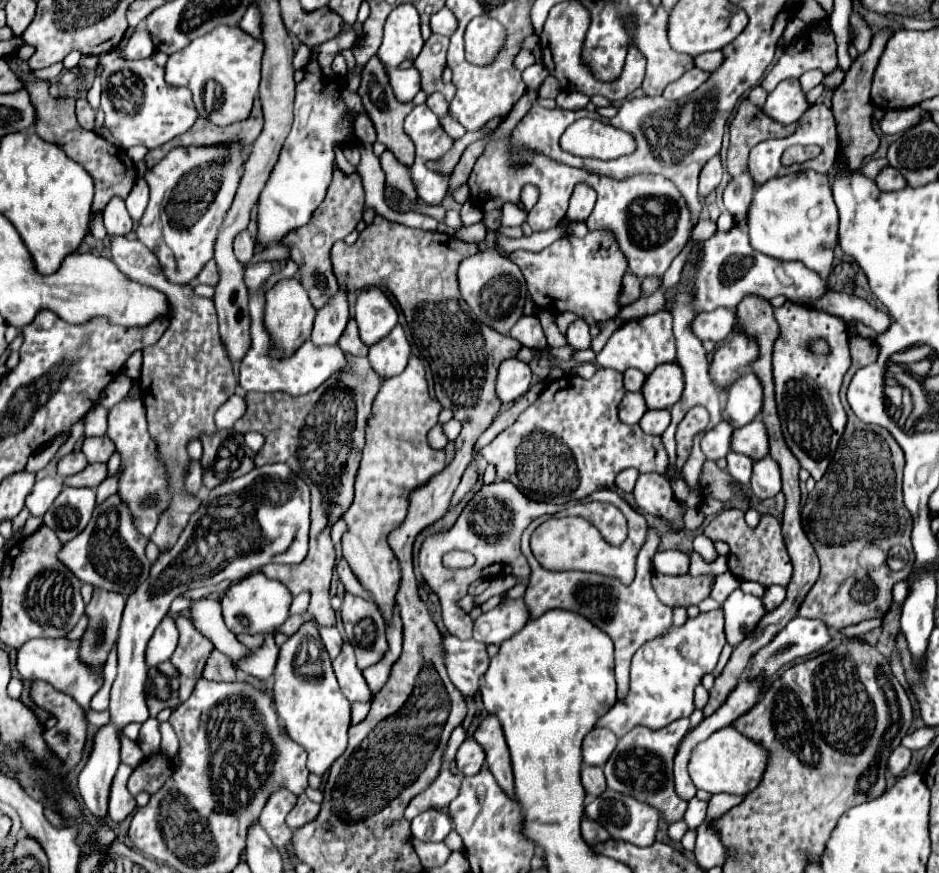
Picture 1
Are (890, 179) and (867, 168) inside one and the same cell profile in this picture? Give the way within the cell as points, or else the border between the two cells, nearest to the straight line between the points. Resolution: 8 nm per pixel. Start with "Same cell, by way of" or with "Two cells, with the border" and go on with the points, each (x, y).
Two cells, with the border (875, 180), (875, 178), (886, 167), (890, 166)

